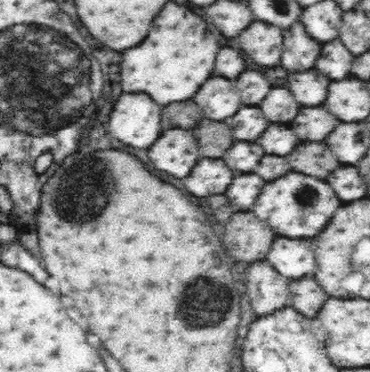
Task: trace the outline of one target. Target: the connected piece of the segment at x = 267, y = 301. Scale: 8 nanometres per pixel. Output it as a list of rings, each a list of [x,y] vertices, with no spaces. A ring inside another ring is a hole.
[[[255,261],[247,267],[245,287],[257,315],[269,315],[289,305],[289,279],[263,261]]]

